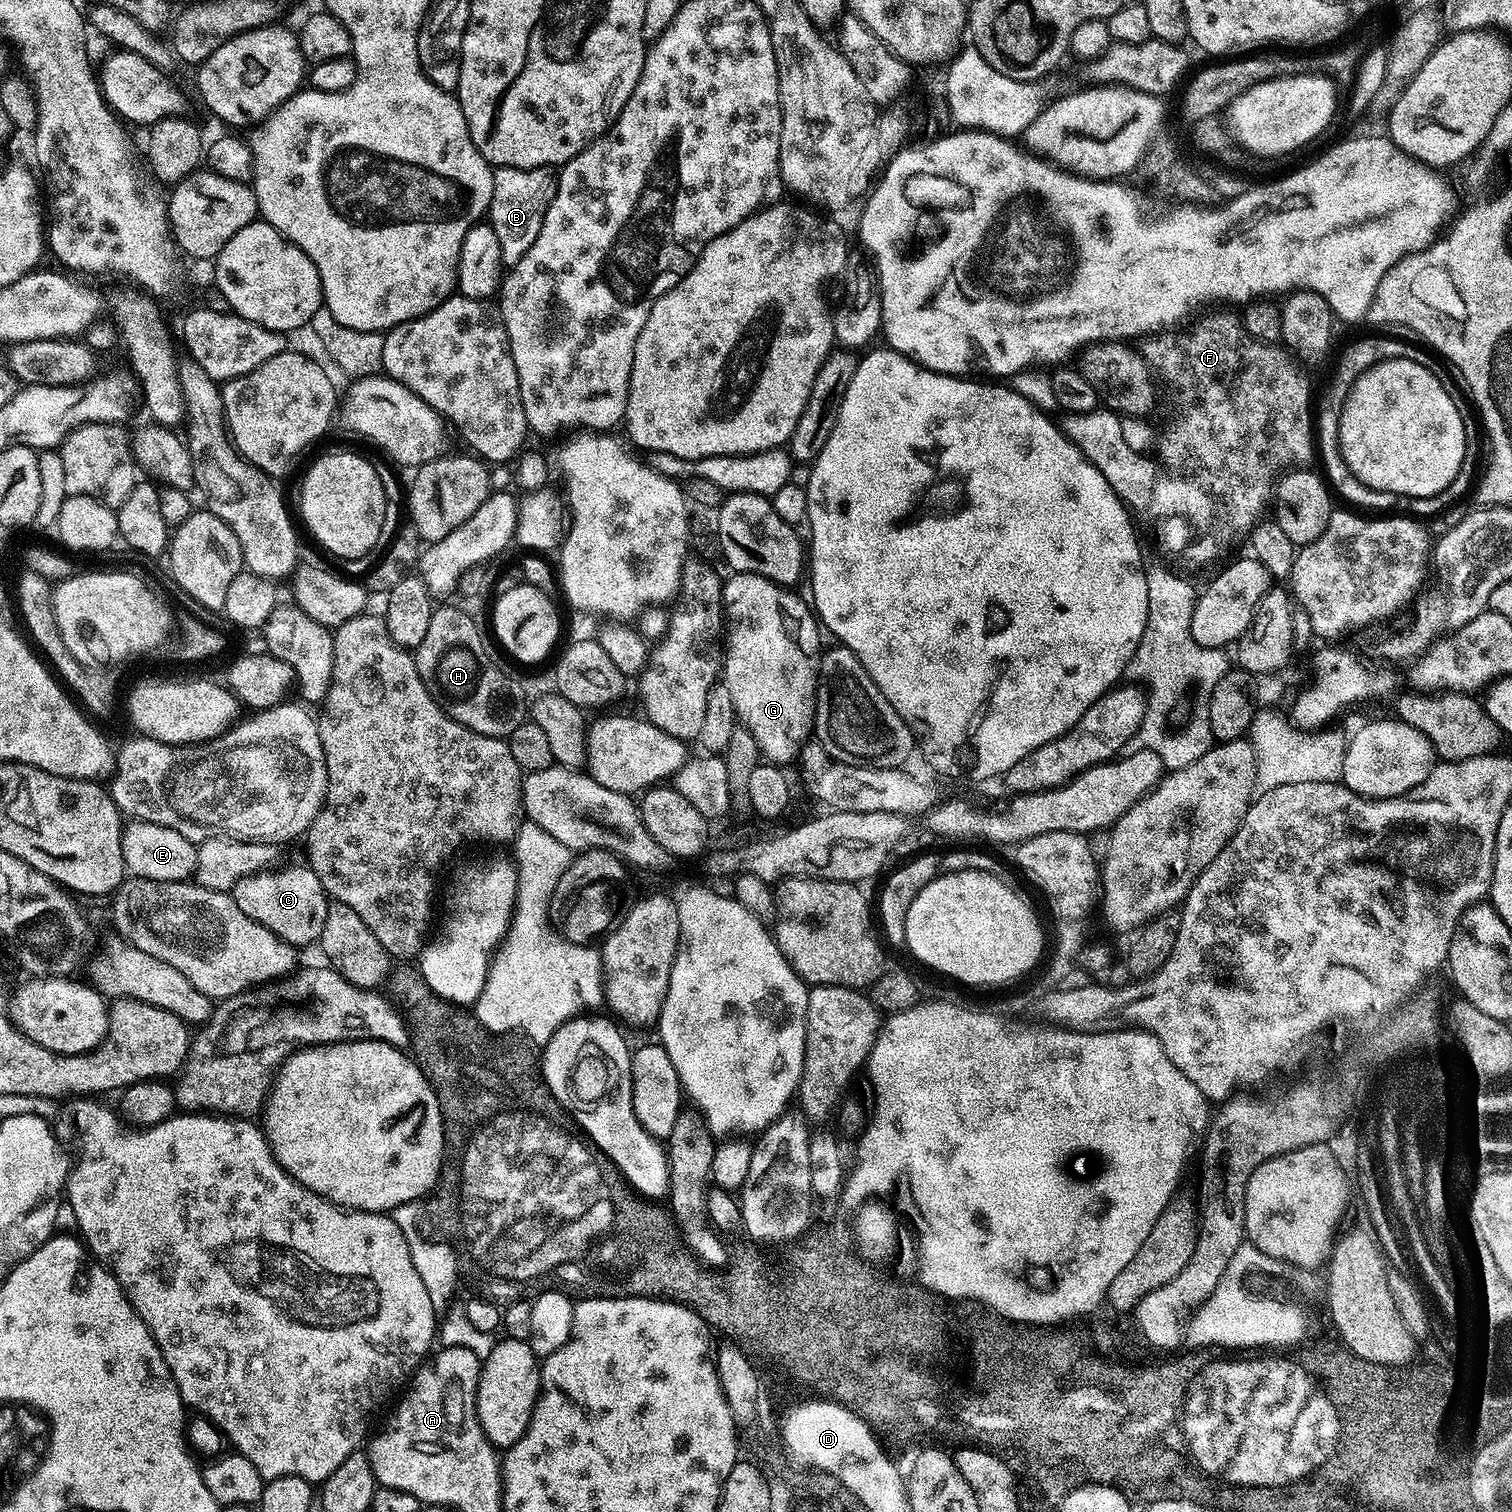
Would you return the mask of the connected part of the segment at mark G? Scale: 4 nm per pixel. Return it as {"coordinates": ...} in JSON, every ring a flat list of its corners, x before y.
{"coordinates":[[749,572,729,577,722,584,726,605,722,682,730,690,737,721,754,734,761,757,784,766,814,728,821,629,813,609,792,593,795,591]]}

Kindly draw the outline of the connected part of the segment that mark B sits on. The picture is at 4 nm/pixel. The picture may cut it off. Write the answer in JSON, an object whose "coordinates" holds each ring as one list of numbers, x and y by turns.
{"coordinates":[[497,168,492,173,492,197,486,213,487,223,498,234,500,262,505,269,522,262,522,254,534,246,542,218,556,193,557,173,550,168]]}

